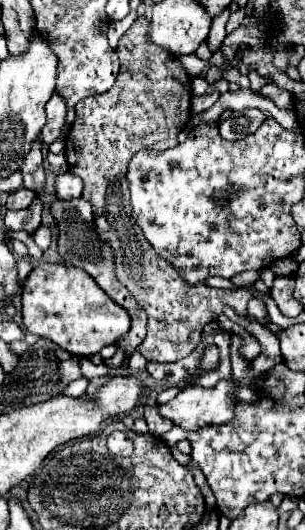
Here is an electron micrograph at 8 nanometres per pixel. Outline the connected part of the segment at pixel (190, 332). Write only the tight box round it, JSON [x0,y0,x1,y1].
[65,18,255,362]

